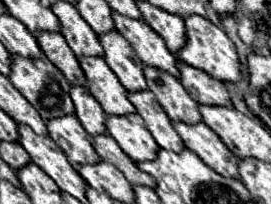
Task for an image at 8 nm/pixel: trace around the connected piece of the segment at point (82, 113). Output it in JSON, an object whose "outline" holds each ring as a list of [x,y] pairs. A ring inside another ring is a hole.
{"outline":[[[72,86],[70,90],[70,96],[72,96],[72,102],[74,102],[74,112],[76,112],[76,118],[80,120],[80,124],[84,126],[84,130],[90,134],[90,136],[96,136],[96,134],[104,134],[106,132],[106,112],[102,110],[102,106],[94,100],[94,96],[88,92],[86,86]]]}

